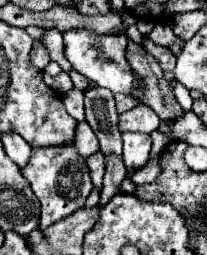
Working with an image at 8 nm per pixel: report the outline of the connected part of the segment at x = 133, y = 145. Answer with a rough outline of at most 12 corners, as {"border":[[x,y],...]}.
{"border":[[123,133],[123,161],[143,167],[149,159],[151,135]]}

